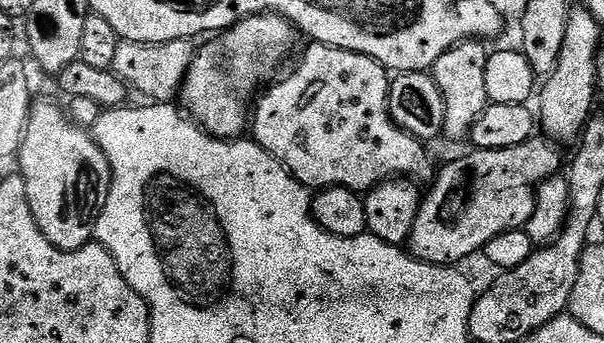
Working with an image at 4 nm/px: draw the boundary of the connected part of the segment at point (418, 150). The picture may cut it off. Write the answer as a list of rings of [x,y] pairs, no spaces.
[[[313,42],[311,46],[312,48],[304,55],[304,64],[297,69],[296,76],[293,79],[288,79],[285,83],[277,82],[275,85],[269,86],[259,96],[259,99],[261,98],[260,104],[257,107],[255,104],[254,118],[250,123],[250,135],[256,144],[270,152],[280,164],[291,171],[292,176],[302,186],[309,189],[345,187],[357,193],[367,193],[373,187],[381,186],[389,181],[399,180],[401,177],[407,177],[412,181],[421,181],[420,179],[428,178],[428,180],[431,180],[433,178],[432,159],[428,156],[427,149],[424,148],[427,147],[425,140],[414,138],[410,133],[406,133],[400,127],[397,127],[396,122],[392,120],[392,105],[390,101],[392,96],[392,79],[388,68],[383,67],[378,60],[366,57],[362,53],[354,53],[353,51],[338,49],[337,47],[325,47],[324,44],[318,42]]]

